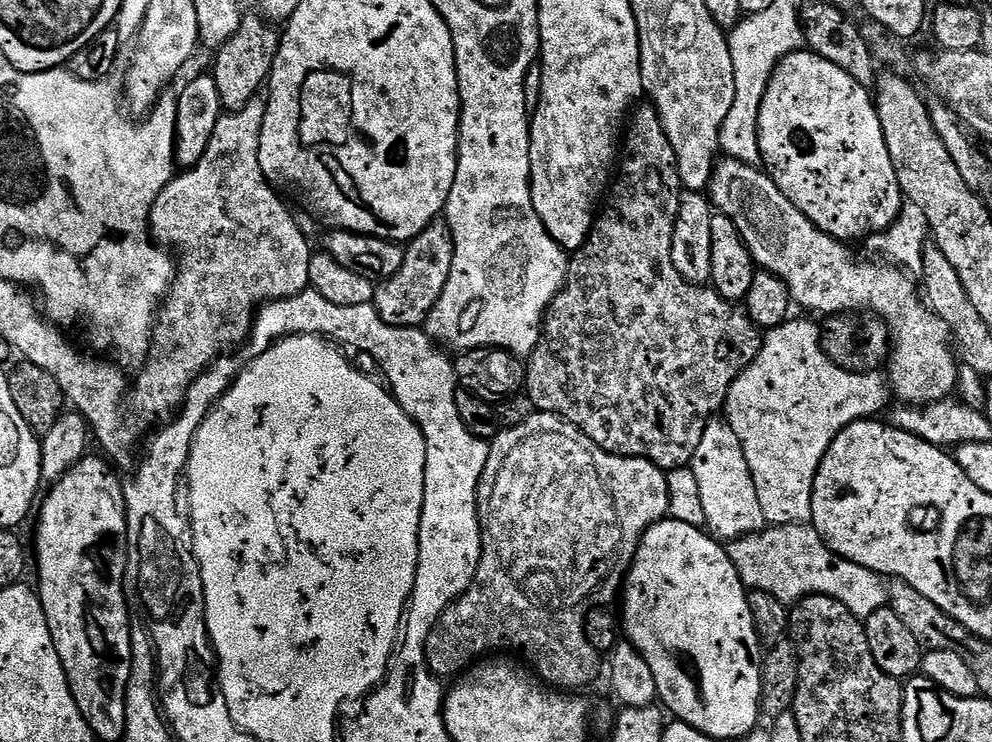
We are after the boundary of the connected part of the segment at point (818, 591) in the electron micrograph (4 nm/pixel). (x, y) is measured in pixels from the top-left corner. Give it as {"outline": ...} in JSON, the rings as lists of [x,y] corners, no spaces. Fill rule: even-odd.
{"outline":[[[811,523],[768,526],[762,532],[731,541],[727,550],[745,588],[770,594],[785,606],[796,604],[808,596],[829,596],[842,602],[842,606],[855,616],[867,618],[874,614],[874,610],[888,604],[885,581],[875,572],[835,556]]]}

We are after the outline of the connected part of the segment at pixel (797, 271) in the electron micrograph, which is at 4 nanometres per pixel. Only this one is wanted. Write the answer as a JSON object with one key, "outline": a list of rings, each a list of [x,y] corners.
{"outline":[[[731,158],[721,159],[713,167],[706,192],[713,209],[734,222],[757,269],[777,276],[788,287],[791,299],[797,305],[800,303],[812,312],[824,312],[825,317],[837,314],[871,314],[888,323],[890,351],[886,361],[886,379],[891,395],[900,399],[897,401],[908,406],[923,406],[951,397],[957,391],[958,360],[950,343],[949,328],[925,303],[918,288],[916,293],[916,288],[906,273],[891,268],[892,264],[888,262],[871,264],[868,260],[855,260],[847,243],[827,236],[822,229],[816,228],[814,222],[806,219],[802,210],[794,206],[794,202],[790,202],[780,193],[767,171],[759,167]]]}

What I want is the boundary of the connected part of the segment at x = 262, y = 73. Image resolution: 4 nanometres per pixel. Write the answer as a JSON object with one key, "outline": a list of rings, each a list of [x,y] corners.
{"outline":[[[245,15],[234,38],[226,41],[224,47],[215,53],[216,69],[211,69],[210,75],[216,80],[218,94],[229,112],[242,110],[242,106],[257,99],[259,92],[256,91],[259,88],[261,91],[262,85],[267,81],[280,49],[281,33],[275,32],[272,29],[275,27],[269,21],[256,16]]]}

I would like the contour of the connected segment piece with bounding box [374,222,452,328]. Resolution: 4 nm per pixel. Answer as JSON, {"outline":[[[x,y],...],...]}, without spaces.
{"outline":[[[433,222],[424,231],[419,232],[404,248],[402,270],[394,278],[383,281],[376,289],[376,312],[391,328],[420,328],[428,315],[434,310],[446,278],[450,274],[451,259],[440,256],[439,223]]]}

